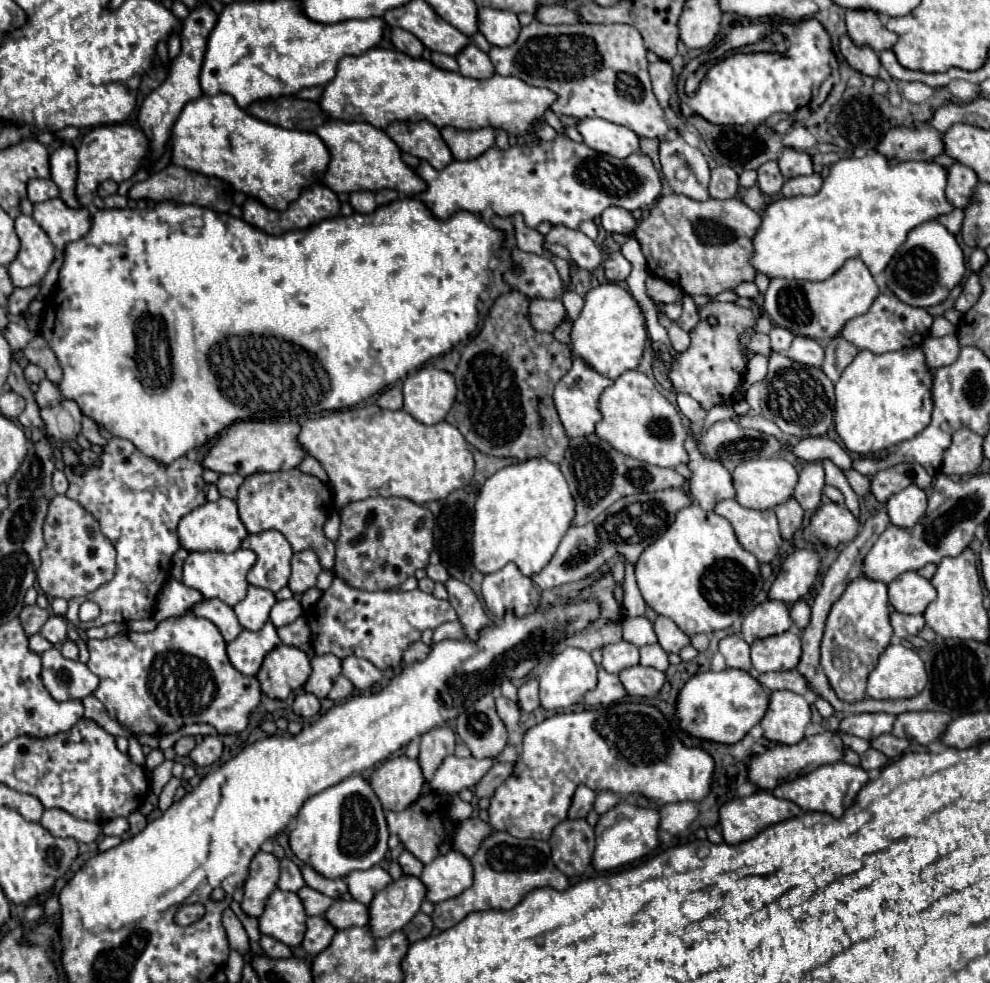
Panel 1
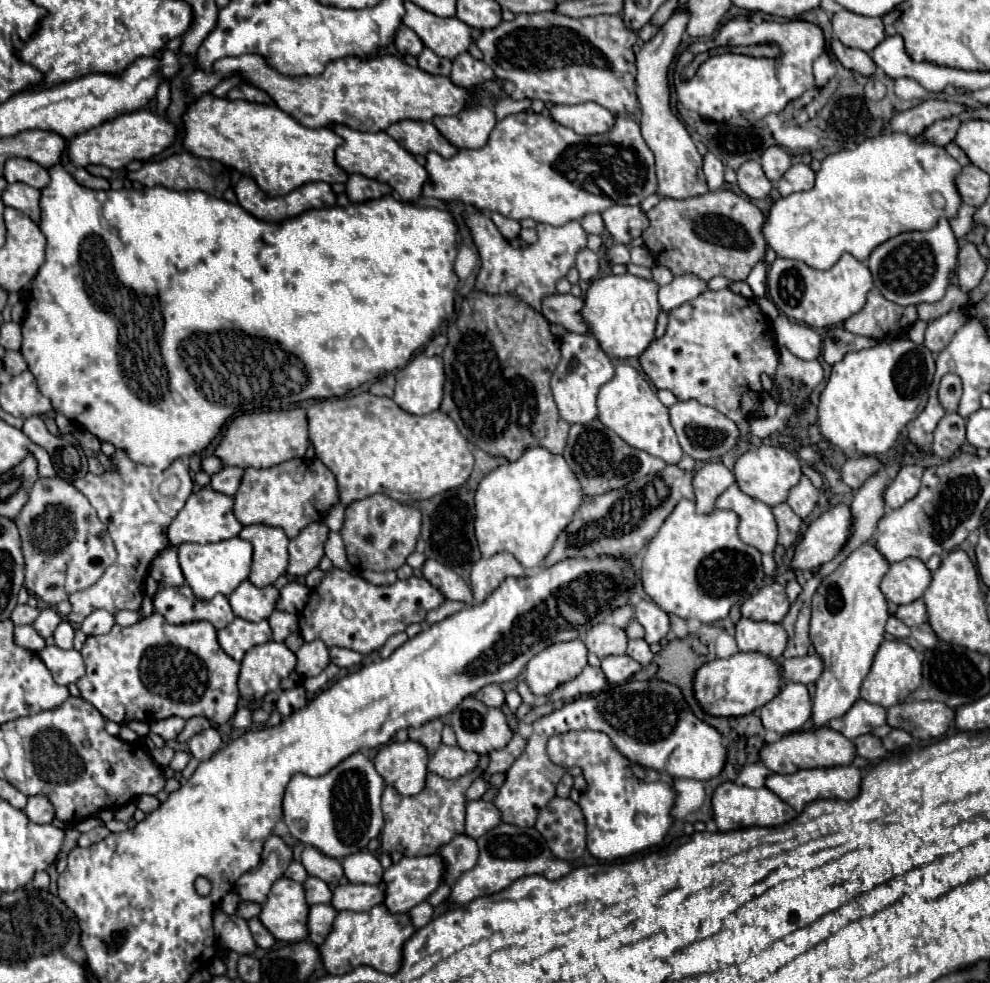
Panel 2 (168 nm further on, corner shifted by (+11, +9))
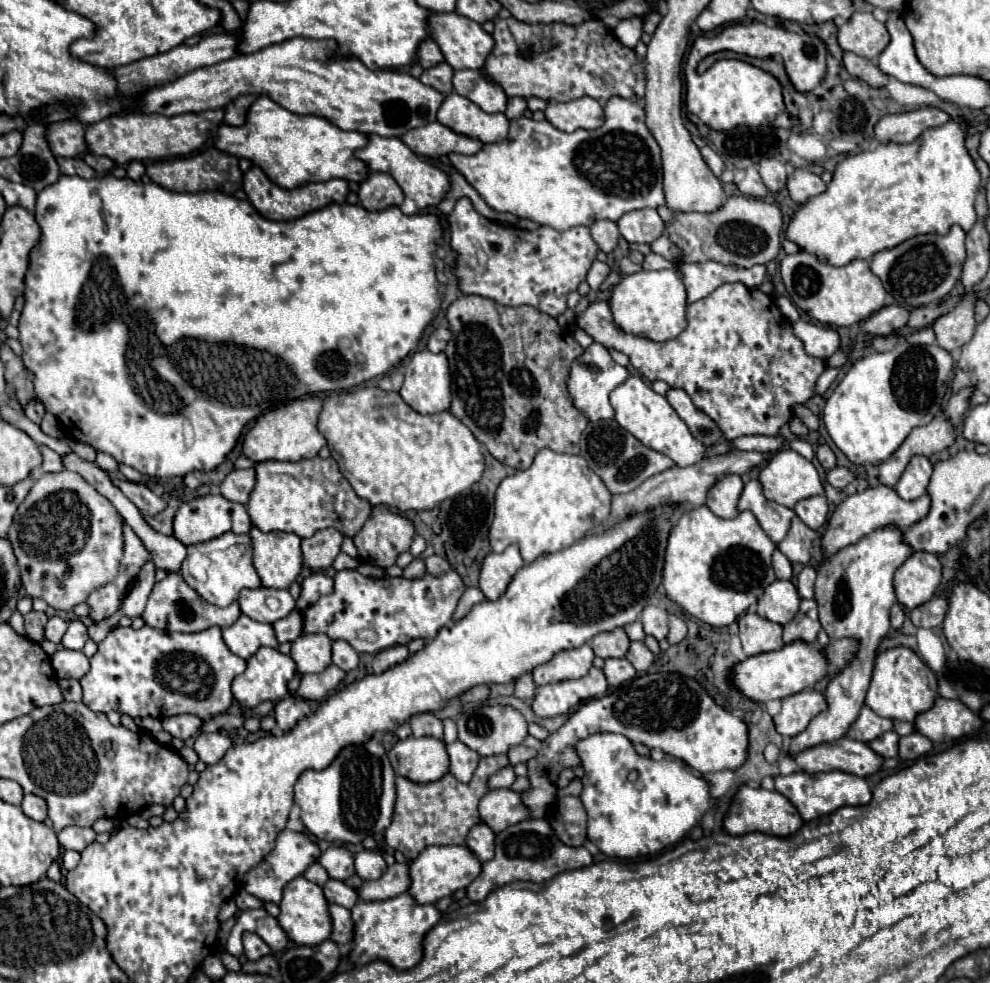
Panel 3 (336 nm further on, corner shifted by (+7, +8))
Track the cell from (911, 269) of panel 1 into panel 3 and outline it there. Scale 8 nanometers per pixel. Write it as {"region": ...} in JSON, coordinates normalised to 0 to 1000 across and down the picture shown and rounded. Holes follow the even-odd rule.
{"region":[[[964,230],[956,240],[949,238],[923,240],[905,252],[887,256],[881,262],[879,273],[891,285],[895,297],[911,311],[925,313],[949,307],[962,295],[962,291],[968,287],[972,279],[972,269],[976,264],[974,244],[976,238],[970,230]]]}

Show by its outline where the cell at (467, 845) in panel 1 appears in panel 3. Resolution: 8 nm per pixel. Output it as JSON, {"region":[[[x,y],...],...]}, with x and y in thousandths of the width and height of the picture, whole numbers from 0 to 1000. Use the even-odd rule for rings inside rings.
{"region":[[[501,802],[495,804],[485,814],[485,830],[491,838],[501,842],[503,846],[511,844],[517,838],[535,832],[535,824],[527,820],[527,808],[515,802]]]}

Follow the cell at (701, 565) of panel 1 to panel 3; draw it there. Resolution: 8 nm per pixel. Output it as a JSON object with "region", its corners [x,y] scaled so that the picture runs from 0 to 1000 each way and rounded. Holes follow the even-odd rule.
{"region":[[[707,515],[689,523],[689,527],[683,531],[675,547],[669,594],[675,608],[683,612],[689,621],[693,621],[697,627],[721,639],[731,639],[743,633],[747,625],[752,625],[758,616],[766,612],[766,600],[770,606],[774,596],[778,596],[784,590],[782,580],[780,580],[782,560],[784,560],[784,553],[774,545],[774,541],[768,537],[760,521],[747,521],[743,527],[733,529],[733,527],[721,525],[715,515]]]}

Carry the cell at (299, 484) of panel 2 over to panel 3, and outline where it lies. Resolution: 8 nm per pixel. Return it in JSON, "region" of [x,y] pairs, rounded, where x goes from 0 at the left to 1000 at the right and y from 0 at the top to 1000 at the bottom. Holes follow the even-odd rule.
{"region":[[[337,466],[303,470],[271,468],[261,472],[261,492],[253,503],[251,523],[265,541],[297,541],[303,547],[315,545],[325,537],[339,537],[356,547],[376,523],[376,513],[362,507],[354,490],[341,478]]]}

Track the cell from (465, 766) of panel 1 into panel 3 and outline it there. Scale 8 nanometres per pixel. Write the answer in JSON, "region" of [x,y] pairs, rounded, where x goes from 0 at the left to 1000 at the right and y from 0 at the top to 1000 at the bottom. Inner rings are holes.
{"region":[[[465,753],[453,757],[451,761],[453,761],[453,767],[455,767],[455,785],[461,789],[461,793],[475,796],[481,779],[483,779],[485,769]]]}

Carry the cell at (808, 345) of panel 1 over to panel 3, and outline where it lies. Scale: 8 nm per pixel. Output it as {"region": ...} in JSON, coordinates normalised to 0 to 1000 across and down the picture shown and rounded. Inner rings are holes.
{"region":[[[808,326],[802,332],[802,340],[812,348],[812,354],[818,362],[838,364],[848,354],[848,340],[842,334],[826,332],[814,326]]]}

